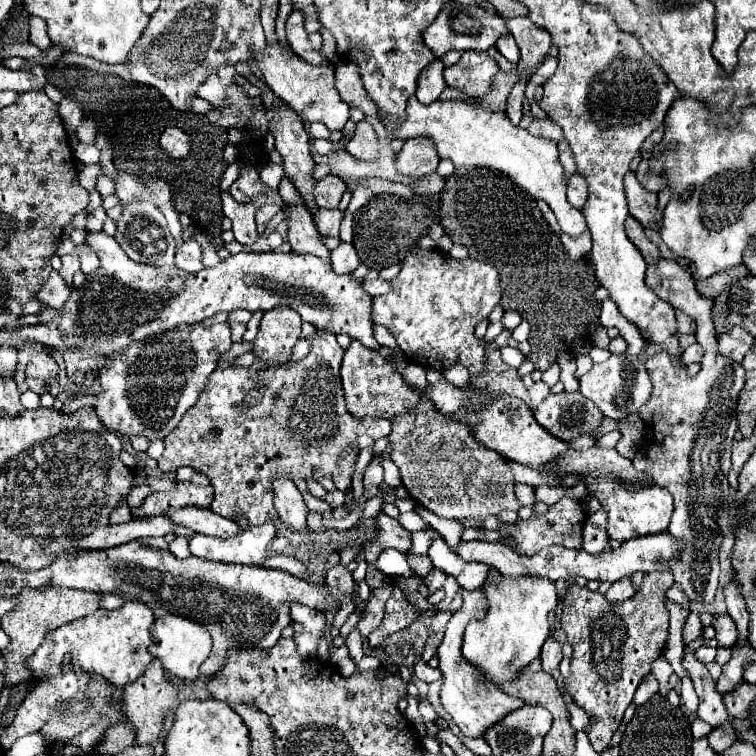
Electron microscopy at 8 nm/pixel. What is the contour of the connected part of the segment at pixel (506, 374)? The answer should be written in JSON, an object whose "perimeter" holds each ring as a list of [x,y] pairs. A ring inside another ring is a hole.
{"perimeter":[[[414,249],[392,281],[392,291],[372,297],[370,317],[372,323],[384,325],[394,335],[398,347],[410,361],[438,371],[446,371],[450,365],[460,363],[470,369],[470,377],[478,377],[484,371],[494,373],[500,395],[506,393],[530,405],[522,377],[514,367],[502,361],[500,349],[488,347],[484,339],[474,337],[474,327],[490,317],[500,297],[498,271],[492,265],[470,257],[458,261],[440,249]]]}

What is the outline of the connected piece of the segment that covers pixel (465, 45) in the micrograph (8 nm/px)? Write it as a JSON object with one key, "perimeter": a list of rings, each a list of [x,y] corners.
{"perimeter":[[[450,3],[444,5],[442,11],[438,13],[436,21],[422,33],[422,39],[426,47],[436,55],[442,57],[448,51],[486,51],[488,47],[494,47],[496,41],[500,39],[502,33],[506,33],[506,21],[500,15],[490,15],[486,13],[484,7],[478,5],[462,5],[462,3]]]}

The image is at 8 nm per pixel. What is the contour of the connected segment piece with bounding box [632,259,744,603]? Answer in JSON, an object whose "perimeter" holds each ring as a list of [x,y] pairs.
{"perimeter":[[[662,259],[656,265],[648,265],[646,269],[646,285],[660,297],[670,301],[670,305],[674,305],[674,309],[684,311],[686,315],[690,315],[696,321],[696,341],[704,347],[704,357],[702,357],[702,369],[690,377],[686,371],[686,365],[680,365],[678,361],[674,361],[668,353],[656,353],[652,357],[646,359],[646,369],[650,373],[650,379],[654,383],[654,391],[652,397],[646,405],[642,405],[640,409],[640,417],[644,419],[644,423],[648,425],[648,435],[646,435],[646,443],[640,449],[640,457],[634,457],[634,467],[644,473],[646,477],[650,477],[656,485],[668,489],[674,497],[674,515],[672,521],[668,525],[668,533],[676,539],[684,541],[684,549],[680,551],[678,559],[672,565],[672,573],[674,573],[674,581],[680,583],[680,587],[684,589],[684,593],[688,595],[690,601],[698,601],[698,603],[710,603],[716,595],[718,589],[718,549],[722,543],[722,531],[720,531],[720,511],[726,505],[726,497],[730,491],[728,485],[728,471],[730,471],[730,449],[732,449],[732,439],[734,433],[738,429],[738,421],[736,421],[736,401],[738,401],[738,393],[744,387],[744,369],[740,363],[734,363],[726,357],[722,357],[718,353],[718,339],[714,335],[714,323],[710,317],[712,311],[712,299],[702,297],[702,293],[698,293],[696,289],[696,281],[694,277],[682,269],[676,261],[670,259]]]}

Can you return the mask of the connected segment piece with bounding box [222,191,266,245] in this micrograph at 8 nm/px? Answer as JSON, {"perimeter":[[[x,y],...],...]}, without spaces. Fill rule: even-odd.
{"perimeter":[[[222,191],[222,211],[226,217],[232,219],[232,231],[236,241],[250,245],[258,239],[254,215],[264,203],[266,203],[266,195],[258,195],[250,203],[238,203],[230,197],[228,191]]]}

